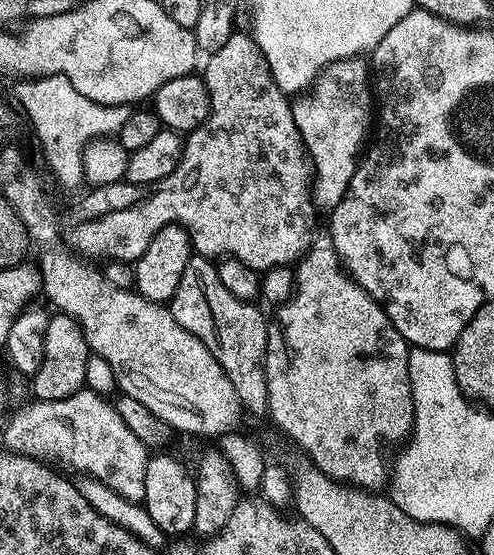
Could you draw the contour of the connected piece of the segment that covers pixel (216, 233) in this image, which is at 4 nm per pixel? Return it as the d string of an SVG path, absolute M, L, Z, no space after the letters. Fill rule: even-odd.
M235 33L228 41L228 45L224 45L224 49L211 54L205 60L205 63L206 71L204 70L204 78L206 80L206 88L210 94L210 116L206 118L204 125L200 125L185 136L182 157L176 169L168 177L164 177L160 181L149 185L121 181L114 184L95 186L79 201L78 208L74 211L74 220L71 221L70 227L74 230L75 244L73 243L73 246L83 256L94 257L90 255L103 255L103 260L106 261L133 261L139 259L144 253L144 249L148 249L152 237L156 237L156 233L160 233L160 229L171 225L182 227L189 233L190 246L197 254L207 257L215 257L214 255L218 255L217 257L233 257L244 261L244 265L248 265L253 271L259 273L273 267L297 264L298 260L309 249L312 242L310 230L314 227L314 215L316 216L315 205L310 199L312 164L307 156L306 146L302 143L300 133L296 129L294 108L291 100L286 92L281 91L276 85L276 81L270 75L266 59L262 56L249 34L242 35L242 33Z

